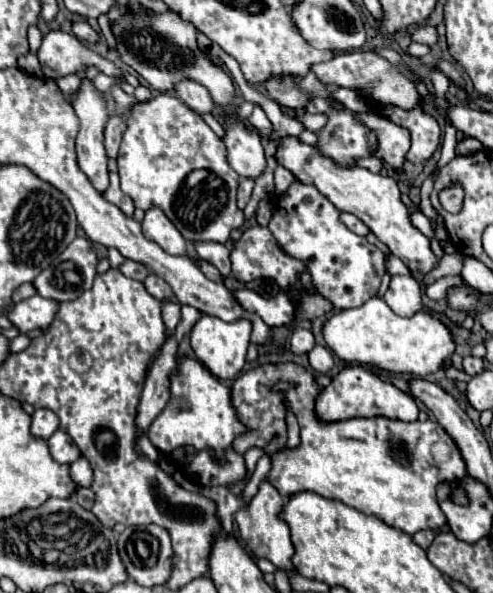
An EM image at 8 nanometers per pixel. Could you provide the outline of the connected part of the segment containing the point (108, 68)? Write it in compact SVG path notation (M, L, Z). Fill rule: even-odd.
M50 30L44 36L42 46L38 48L38 60L52 78L76 74L88 66L96 66L100 72L104 72L112 78L124 78L132 86L138 86L136 76L122 70L108 58L102 58L92 48L84 46L76 36L66 34L62 30Z

